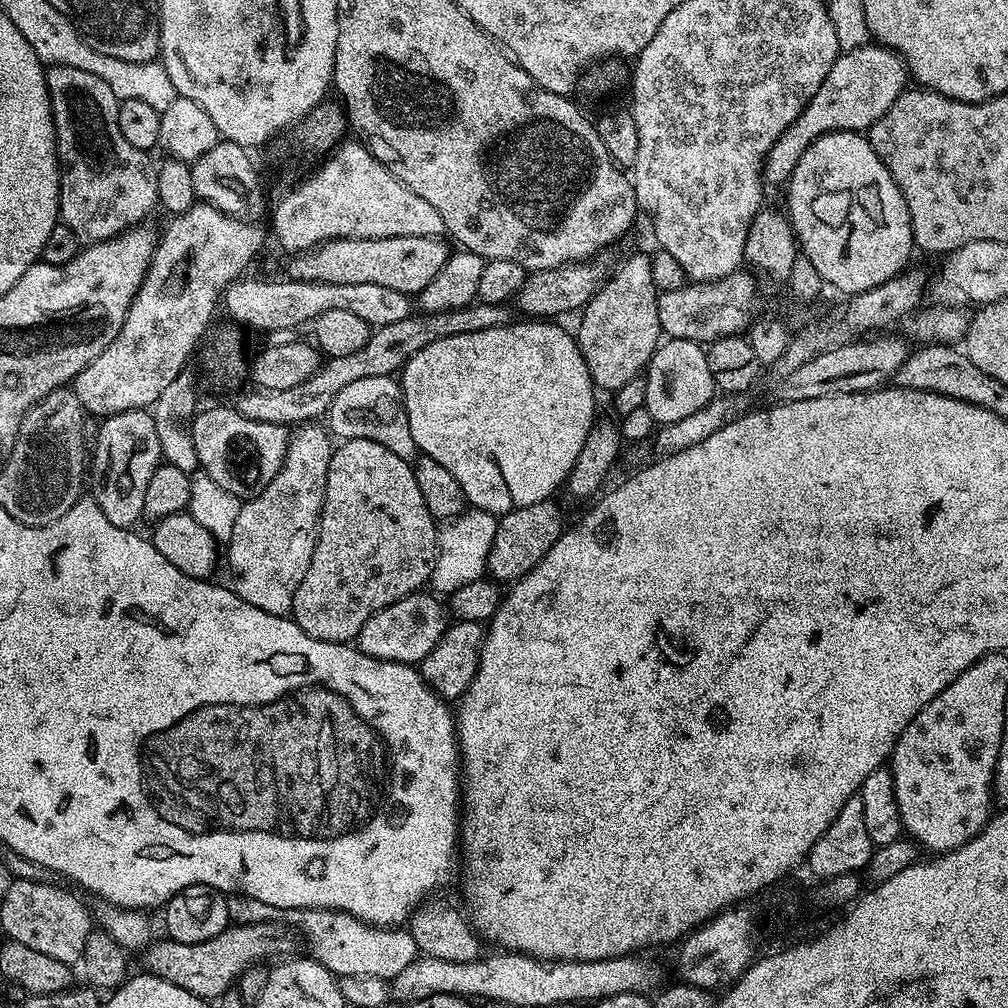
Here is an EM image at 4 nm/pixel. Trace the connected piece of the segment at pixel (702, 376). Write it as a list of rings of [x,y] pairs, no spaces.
[[[665,339],[657,347],[646,369],[646,396],[648,408],[657,425],[673,424],[682,418],[690,418],[694,410],[702,410],[714,398],[714,385],[708,353],[697,341]]]

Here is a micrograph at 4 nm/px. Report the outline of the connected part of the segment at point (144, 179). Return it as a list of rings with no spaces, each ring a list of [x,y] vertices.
[[[53,64],[46,75],[59,139],[68,140],[68,149],[62,152],[60,220],[85,245],[121,236],[129,228],[143,225],[147,221],[144,219],[158,208],[158,168],[152,165],[148,152],[126,142],[118,127],[120,101],[114,90],[98,74],[74,66]]]

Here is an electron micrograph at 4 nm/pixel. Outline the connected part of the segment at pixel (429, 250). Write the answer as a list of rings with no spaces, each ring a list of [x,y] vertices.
[[[395,236],[386,239],[338,239],[344,244],[344,280],[334,281],[334,285],[362,285],[370,283],[386,286],[414,296],[436,278],[448,261],[450,249],[441,237]]]

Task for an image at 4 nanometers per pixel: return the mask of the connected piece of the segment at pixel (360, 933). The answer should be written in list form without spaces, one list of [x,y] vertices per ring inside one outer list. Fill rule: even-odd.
[[[290,908],[283,916],[285,925],[291,926],[297,933],[300,931],[308,939],[311,959],[318,961],[337,978],[370,975],[390,982],[402,970],[406,970],[410,962],[418,959],[414,938],[408,930],[385,930],[380,926],[365,924],[357,916],[338,912],[334,908]]]

